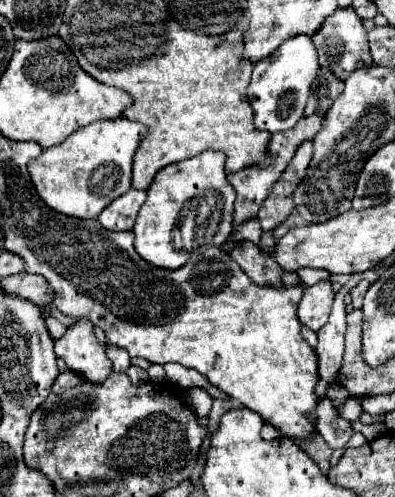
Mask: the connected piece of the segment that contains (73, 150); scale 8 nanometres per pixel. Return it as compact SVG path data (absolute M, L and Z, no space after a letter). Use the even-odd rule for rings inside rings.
M124 116L96 120L70 134L62 144L42 150L36 160L28 162L28 172L38 196L52 210L66 216L98 218L112 200L130 190L132 158L146 132L144 124L132 122Z

